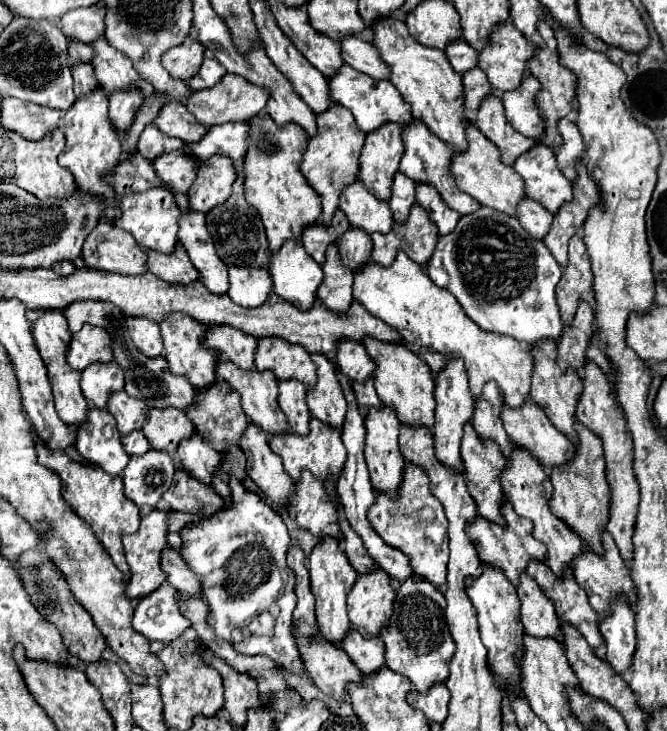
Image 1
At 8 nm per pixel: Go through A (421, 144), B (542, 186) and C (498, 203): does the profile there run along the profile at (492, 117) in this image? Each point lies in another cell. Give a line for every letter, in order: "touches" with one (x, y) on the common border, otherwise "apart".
A: apart
B: touches (524, 152)
C: touches (493, 144)

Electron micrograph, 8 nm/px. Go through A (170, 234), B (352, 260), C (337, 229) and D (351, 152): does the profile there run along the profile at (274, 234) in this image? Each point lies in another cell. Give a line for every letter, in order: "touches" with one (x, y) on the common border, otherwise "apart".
A: apart
B: apart
C: touches (306, 229)
D: touches (309, 183)

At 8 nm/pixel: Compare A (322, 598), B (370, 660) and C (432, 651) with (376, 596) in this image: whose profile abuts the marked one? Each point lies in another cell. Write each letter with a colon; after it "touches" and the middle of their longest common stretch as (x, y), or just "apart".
A: touches (346, 602)
B: touches (364, 636)
C: touches (391, 615)

